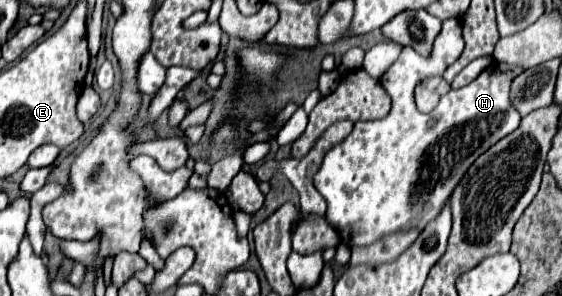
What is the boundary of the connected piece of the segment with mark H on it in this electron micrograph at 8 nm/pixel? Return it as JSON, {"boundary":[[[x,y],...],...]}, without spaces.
{"boundary":[[[458,19],[442,23],[430,57],[404,47],[398,61],[380,77],[382,87],[392,99],[390,113],[376,121],[354,123],[352,133],[324,155],[312,181],[328,201],[328,223],[336,227],[340,239],[350,247],[370,245],[396,231],[422,229],[440,213],[462,173],[466,173],[476,157],[518,129],[522,117],[510,101],[510,85],[524,69],[508,63],[490,65],[466,87],[450,89],[430,113],[416,109],[416,81],[420,83],[428,75],[442,75],[460,57],[462,49],[464,39]]]}

